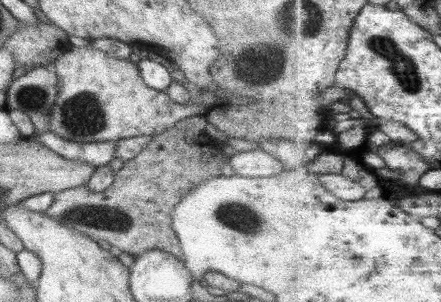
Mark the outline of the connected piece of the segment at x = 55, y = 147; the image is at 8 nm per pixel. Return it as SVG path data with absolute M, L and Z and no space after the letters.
M52 132L36 133L36 140L50 151L73 163L84 163L91 167L101 167L113 160L116 149L115 141L86 142L79 144L63 140Z

